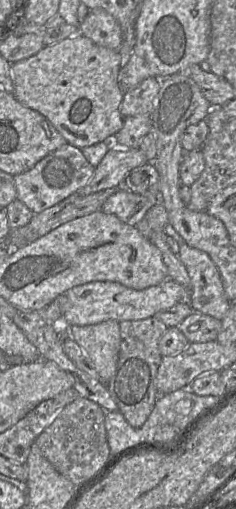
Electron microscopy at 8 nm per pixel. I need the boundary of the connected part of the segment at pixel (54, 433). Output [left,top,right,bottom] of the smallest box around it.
[35,397,112,487]

